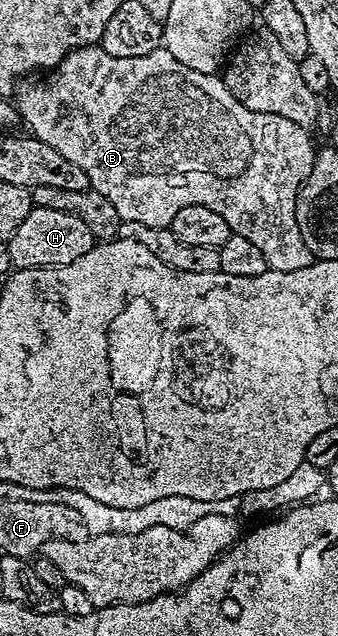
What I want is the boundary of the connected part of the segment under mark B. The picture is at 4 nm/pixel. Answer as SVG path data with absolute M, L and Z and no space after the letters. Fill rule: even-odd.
M101 47L73 49L64 57L63 62L46 74L47 81L39 81L31 85L23 94L18 94L17 108L22 124L28 125L30 132L37 139L49 143L53 151L61 151L69 163L77 163L81 171L89 179L91 188L97 190L113 207L117 207L120 222L132 221L145 223L145 227L165 229L170 226L173 215L181 211L181 207L200 205L210 207L229 223L232 233L245 235L249 243L259 248L261 255L265 255L268 269L285 271L301 271L312 263L309 247L305 247L305 239L301 239L301 227L297 227L297 211L295 204L299 198L299 188L303 186L311 169L307 165L279 165L277 163L277 125L275 119L281 115L263 113L263 127L267 145L271 145L271 165L265 155L257 161L257 165L193 165L193 143L197 137L221 141L233 141L227 147L235 147L237 157L237 143L245 143L245 151L249 147L249 135L243 131L239 123L239 137L229 137L229 117L233 109L227 109L219 103L219 99L205 99L205 91L197 85L219 85L222 76L213 73L202 73L185 67L185 63L177 63L166 47L153 50L149 55L141 55L137 59L117 59L106 53ZM197 121L205 123L205 129L197 127Z

